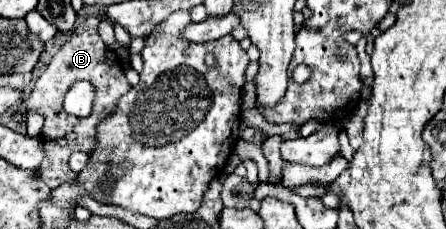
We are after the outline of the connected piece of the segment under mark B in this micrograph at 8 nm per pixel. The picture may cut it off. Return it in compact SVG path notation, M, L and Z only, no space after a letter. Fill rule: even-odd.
M86 16L70 36L70 40L54 54L48 68L42 72L42 76L36 80L36 86L26 100L26 108L32 112L38 112L44 116L44 128L42 128L42 142L46 150L46 160L42 160L40 176L43 182L51 189L57 188L64 182L72 182L76 178L76 172L68 166L68 156L76 150L92 152L96 146L96 124L106 118L114 110L114 102L118 102L120 96L124 96L130 90L130 84L122 72L120 60L114 56L114 52L104 44L98 32L100 16ZM76 80L88 80L96 88L96 100L94 110L88 118L76 118L64 112L62 100L66 90Z

